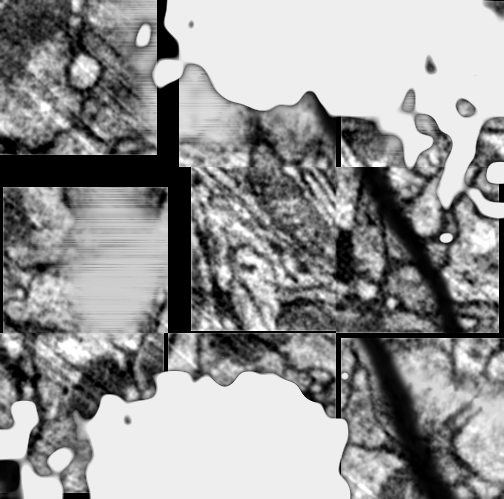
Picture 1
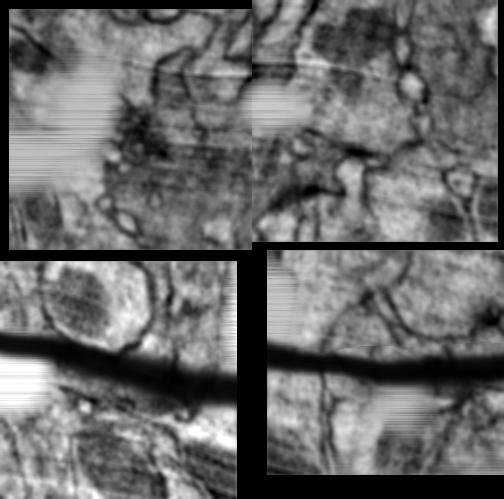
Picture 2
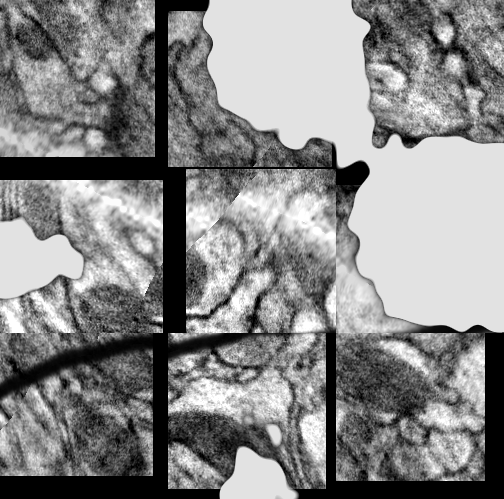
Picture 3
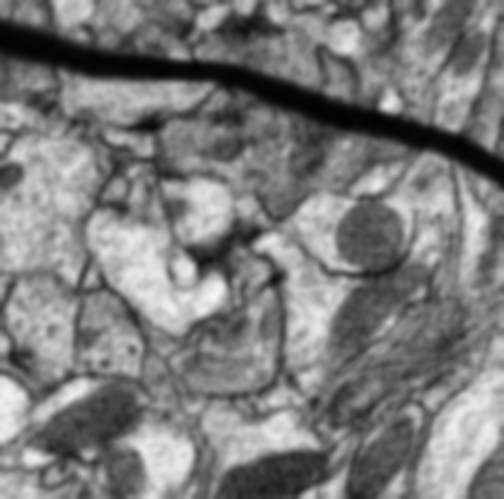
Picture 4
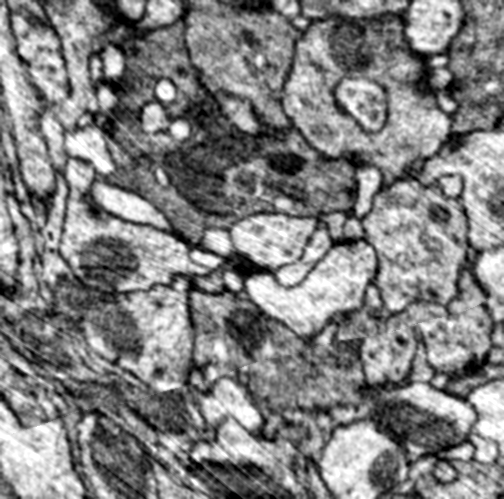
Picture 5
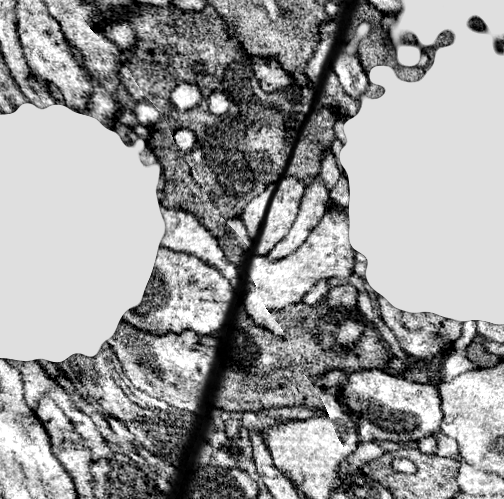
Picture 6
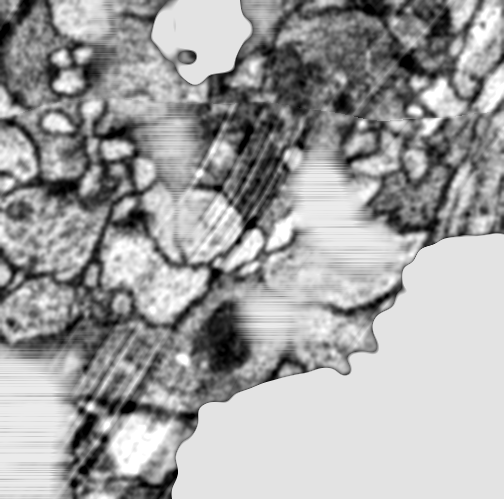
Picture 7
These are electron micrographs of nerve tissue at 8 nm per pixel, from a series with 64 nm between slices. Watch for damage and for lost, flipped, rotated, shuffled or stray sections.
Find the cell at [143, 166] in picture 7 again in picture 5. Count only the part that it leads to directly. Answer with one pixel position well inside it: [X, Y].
[336, 220]

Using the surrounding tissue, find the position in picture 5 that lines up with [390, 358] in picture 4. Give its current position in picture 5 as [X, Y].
[85, 374]

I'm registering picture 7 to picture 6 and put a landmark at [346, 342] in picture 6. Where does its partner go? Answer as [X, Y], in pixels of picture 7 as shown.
[94, 367]

